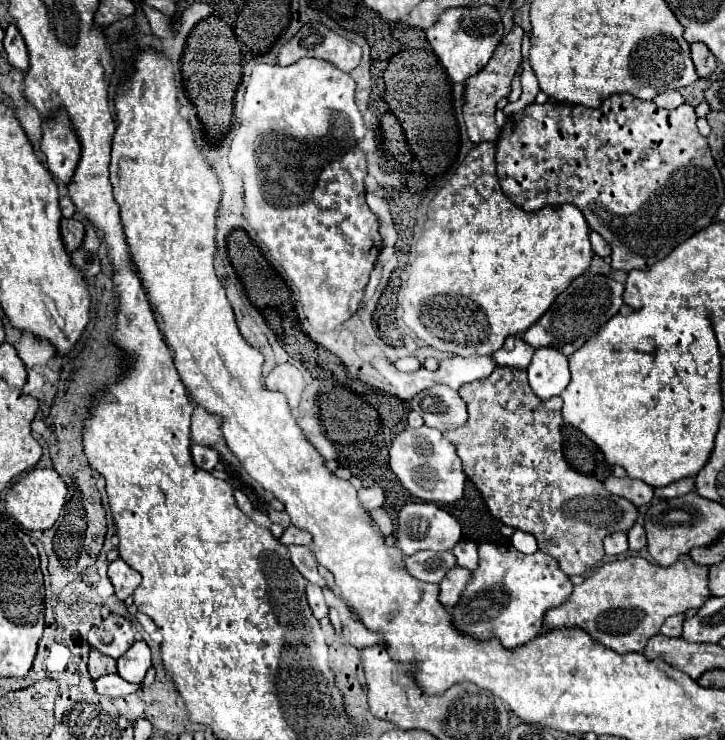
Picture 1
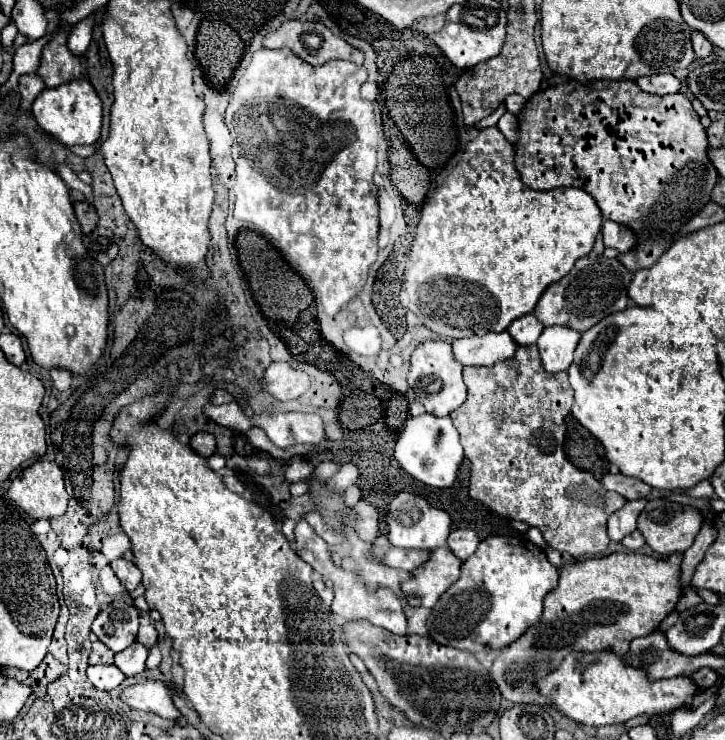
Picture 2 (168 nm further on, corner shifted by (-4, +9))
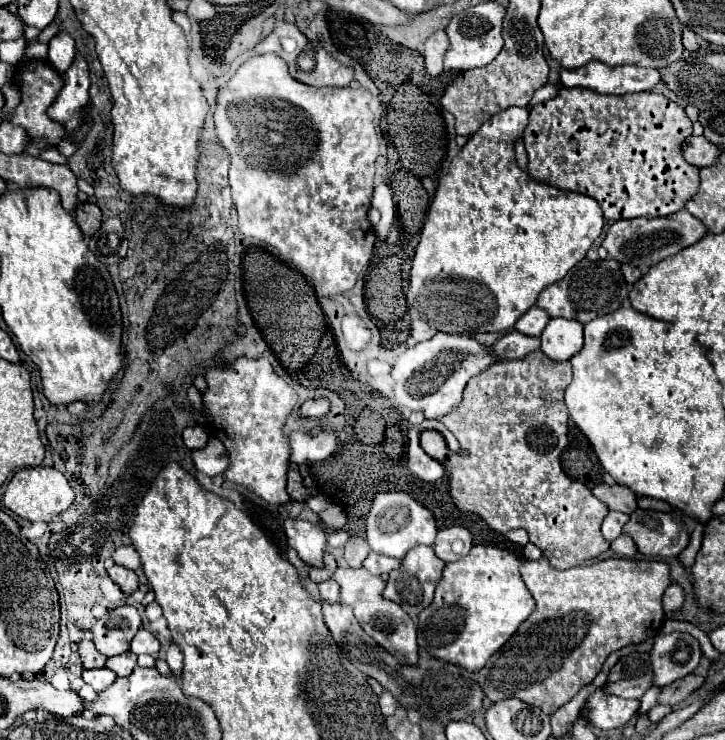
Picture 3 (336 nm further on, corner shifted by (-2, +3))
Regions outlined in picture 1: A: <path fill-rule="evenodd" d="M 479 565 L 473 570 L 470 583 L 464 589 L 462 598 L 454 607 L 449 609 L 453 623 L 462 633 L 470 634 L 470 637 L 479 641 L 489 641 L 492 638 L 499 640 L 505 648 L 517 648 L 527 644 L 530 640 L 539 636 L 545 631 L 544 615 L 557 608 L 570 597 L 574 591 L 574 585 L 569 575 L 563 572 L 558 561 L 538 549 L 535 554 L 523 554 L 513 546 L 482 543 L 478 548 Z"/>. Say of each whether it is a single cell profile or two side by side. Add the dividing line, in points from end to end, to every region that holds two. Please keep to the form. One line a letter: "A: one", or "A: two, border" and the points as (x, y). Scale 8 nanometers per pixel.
A: one

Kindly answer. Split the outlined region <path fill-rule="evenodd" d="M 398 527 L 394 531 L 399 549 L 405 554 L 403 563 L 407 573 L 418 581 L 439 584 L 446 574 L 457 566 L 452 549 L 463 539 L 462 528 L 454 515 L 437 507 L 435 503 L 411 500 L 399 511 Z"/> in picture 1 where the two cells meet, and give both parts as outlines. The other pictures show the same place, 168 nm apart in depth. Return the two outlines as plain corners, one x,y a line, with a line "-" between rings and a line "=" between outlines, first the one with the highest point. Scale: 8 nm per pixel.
413,499
400,509
397,521
398,527
397,531
394,531
394,535
397,537
399,549
405,556
412,556
412,554
423,550
431,552
452,551
454,546
458,545
458,541
463,539
462,528
454,515
437,507
435,503
=
419,551
412,556
405,556
403,563
407,573
418,581
439,584
446,574
457,566
456,558
451,551

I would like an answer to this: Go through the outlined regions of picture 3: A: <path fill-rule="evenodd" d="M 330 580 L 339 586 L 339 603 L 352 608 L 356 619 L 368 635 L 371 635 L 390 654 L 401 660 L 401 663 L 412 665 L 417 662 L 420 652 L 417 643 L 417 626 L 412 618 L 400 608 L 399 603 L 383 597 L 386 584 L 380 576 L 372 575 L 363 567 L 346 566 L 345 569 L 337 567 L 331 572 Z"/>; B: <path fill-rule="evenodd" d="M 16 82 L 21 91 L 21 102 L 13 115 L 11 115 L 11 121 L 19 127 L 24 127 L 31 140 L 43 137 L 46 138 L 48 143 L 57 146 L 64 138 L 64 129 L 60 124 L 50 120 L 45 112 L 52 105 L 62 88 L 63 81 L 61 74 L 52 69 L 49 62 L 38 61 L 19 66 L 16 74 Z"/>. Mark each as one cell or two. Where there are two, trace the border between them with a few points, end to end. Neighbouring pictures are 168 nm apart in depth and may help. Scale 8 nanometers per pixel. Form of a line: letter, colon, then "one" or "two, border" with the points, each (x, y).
A: one
B: one

